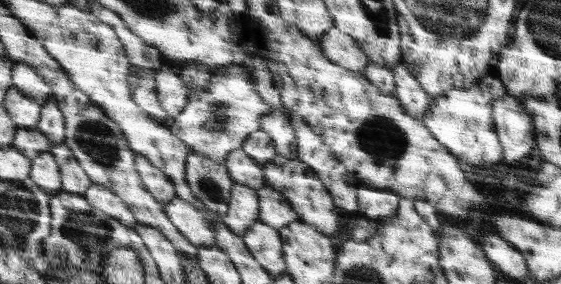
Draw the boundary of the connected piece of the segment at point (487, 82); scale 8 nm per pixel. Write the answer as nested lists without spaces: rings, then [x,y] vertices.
[[[484,75],[475,87],[461,89],[453,88],[432,100],[431,106],[422,116],[422,122],[434,138],[457,156],[467,167],[477,166],[489,171],[501,166],[502,146],[498,138],[497,125],[494,123],[492,102],[496,98],[505,98],[506,88],[497,75]]]

